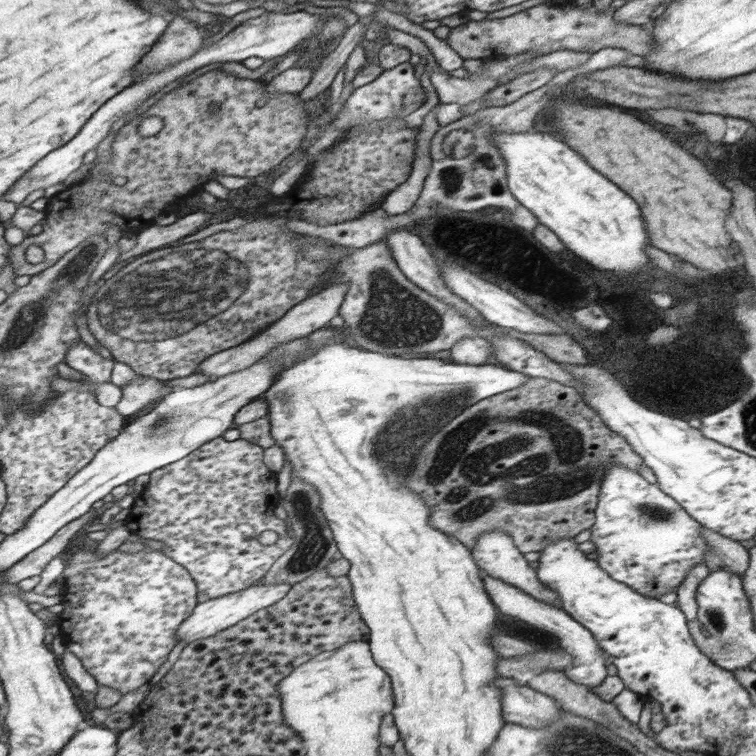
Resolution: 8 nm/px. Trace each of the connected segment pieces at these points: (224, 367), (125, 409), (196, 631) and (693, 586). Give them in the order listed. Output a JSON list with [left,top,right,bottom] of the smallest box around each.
[[195,281,348,378],[115,376,172,419],[176,582,292,642],[675,562,709,621]]

